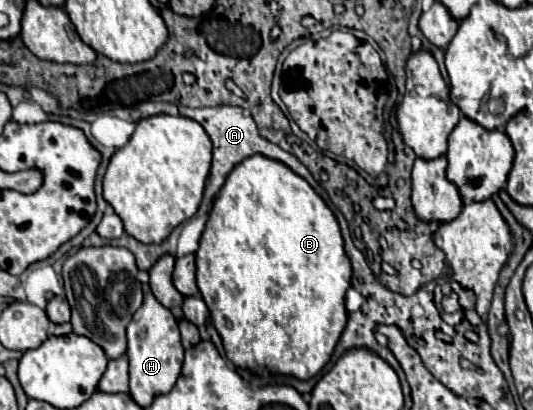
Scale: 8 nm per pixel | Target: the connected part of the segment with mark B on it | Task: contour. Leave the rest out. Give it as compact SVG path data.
M252 155L234 167L234 171L228 175L226 183L222 185L222 189L218 193L218 201L214 203L214 207L210 211L210 219L202 233L200 249L196 251L196 281L198 281L198 289L202 293L202 299L206 301L208 309L210 309L212 323L222 337L226 357L236 367L240 367L248 373L256 373L256 375L274 373L274 375L296 377L302 381L318 375L318 371L328 363L328 359L346 327L348 311L344 307L344 295L350 287L350 277L352 277L352 265L344 253L344 241L340 235L338 221L336 221L334 213L328 209L328 205L320 199L320 195L300 175L290 171L284 163L268 159L264 155Z

